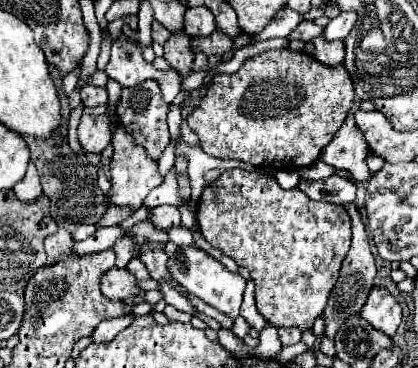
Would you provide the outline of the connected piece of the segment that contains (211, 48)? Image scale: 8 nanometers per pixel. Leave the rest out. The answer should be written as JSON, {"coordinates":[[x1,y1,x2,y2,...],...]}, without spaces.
{"coordinates":[[215,29,213,35,209,35,205,39,193,39,191,45,193,45,193,53,203,51,207,55,229,55,231,47,233,47,233,41,229,39,229,35]]}

